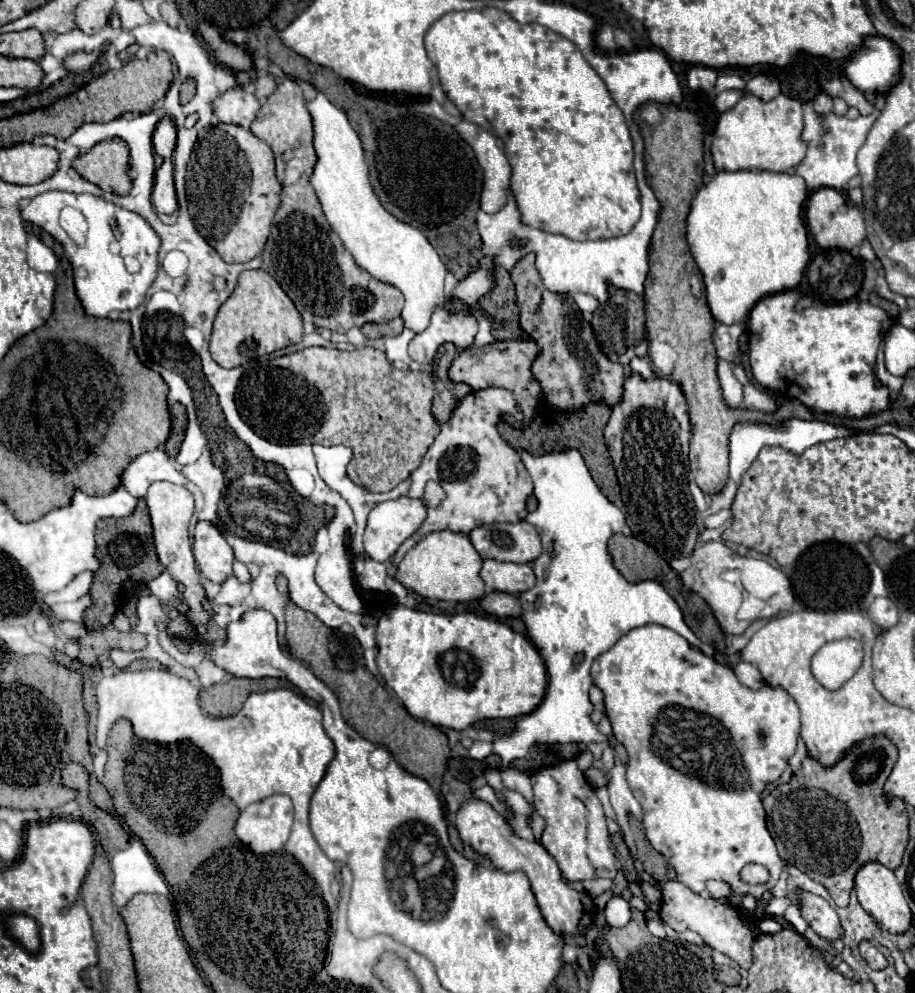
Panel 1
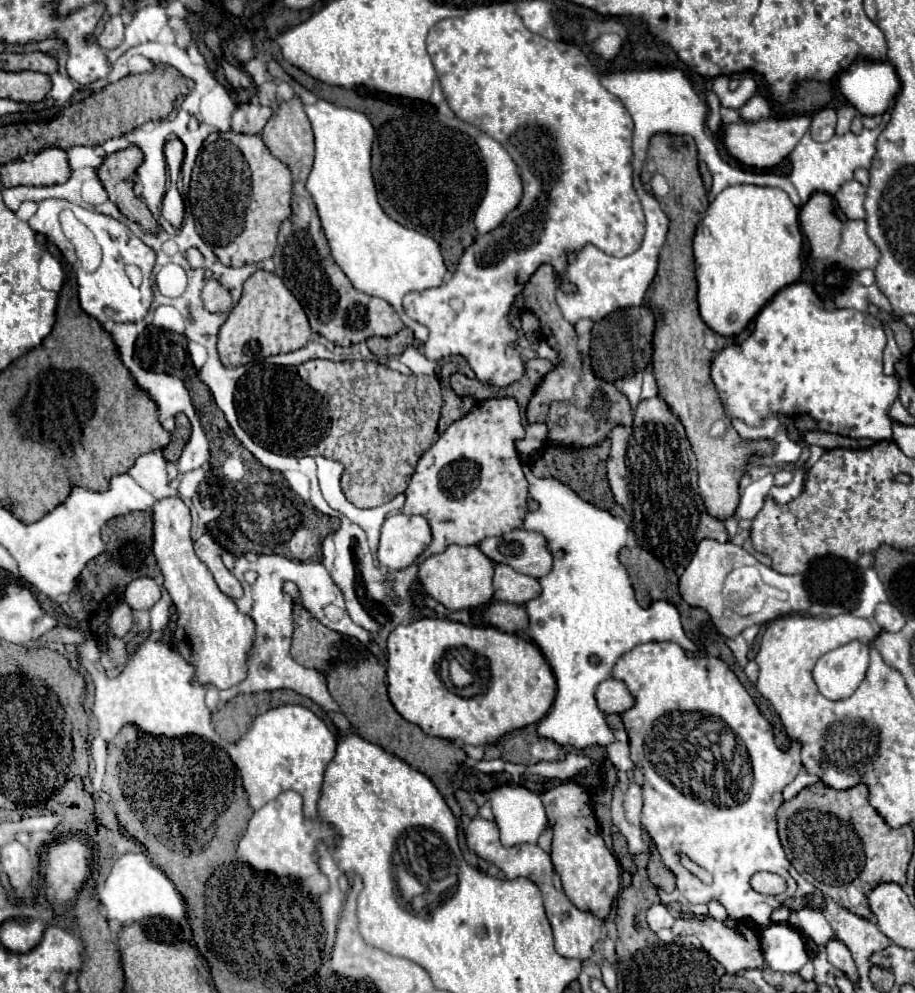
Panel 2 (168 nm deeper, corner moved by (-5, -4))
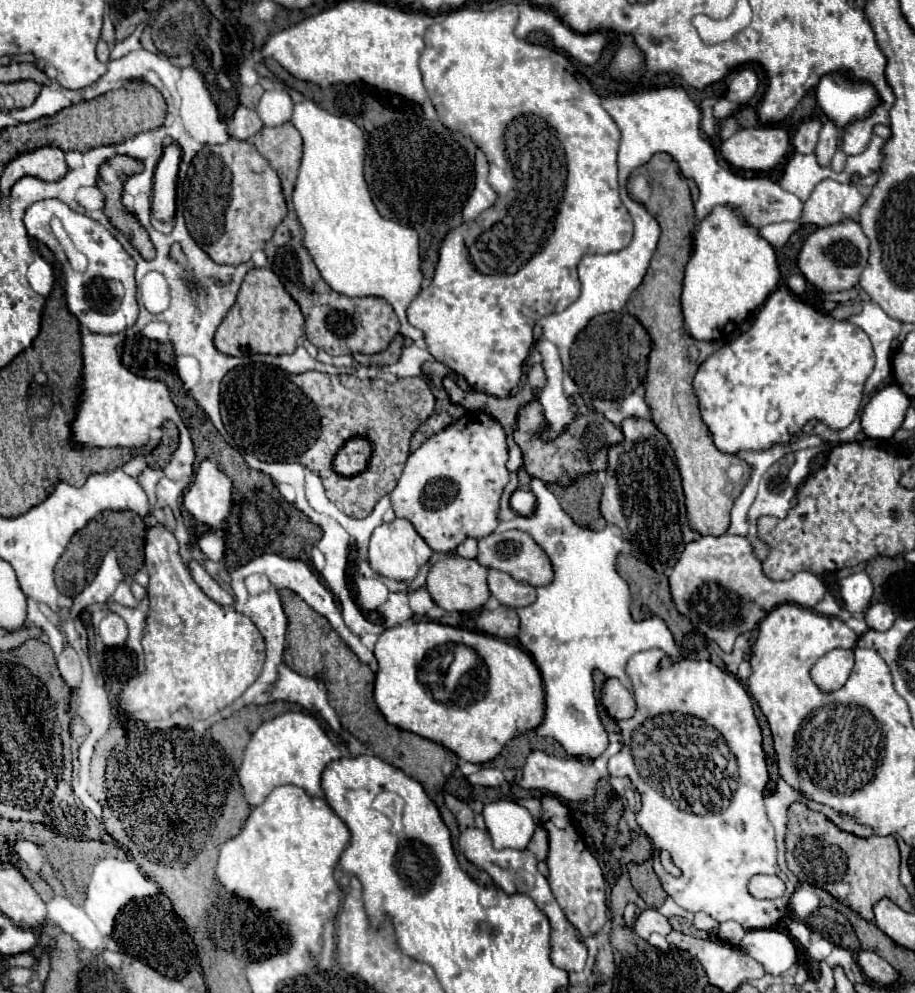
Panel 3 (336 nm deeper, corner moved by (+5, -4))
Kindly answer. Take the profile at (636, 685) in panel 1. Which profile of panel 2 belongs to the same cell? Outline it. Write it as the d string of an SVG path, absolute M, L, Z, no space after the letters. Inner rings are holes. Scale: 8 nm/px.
M651 642L651 644L641 644L637 648L633 648L631 652L627 652L613 668L613 678L621 680L627 684L627 688L631 690L631 694L635 696L635 706L631 710L627 710L623 714L623 722L625 722L625 730L629 734L629 744L631 744L631 760L633 764L643 772L645 776L645 784L643 784L643 814L641 814L641 826L649 832L649 836L653 838L659 854L661 854L661 860L663 864L675 874L675 882L677 882L677 890L691 902L691 904L709 904L711 900L717 900L725 906L727 914L729 916L735 916L735 920L753 920L755 924L759 926L769 926L771 924L771 912L777 910L783 900L791 898L795 894L795 880L789 876L787 868L789 868L789 860L785 856L785 850L779 842L779 836L777 836L777 810L779 806L783 804L783 788L799 774L801 770L801 756L799 756L799 744L791 744L791 748L787 752L781 752L777 746L775 746L775 740L773 740L773 728L771 724L763 718L763 714L759 712L759 708L755 706L753 698L749 696L749 692L745 690L745 686L739 682L739 678L729 670L729 666L719 658L713 656L703 656L696 658L687 658L685 656L685 650L675 644L675 642ZM683 852L687 854L695 864L699 864L701 868L705 868L707 872L713 874L713 882L707 886L703 884L699 878L695 878L693 874L689 874L681 864L679 864L679 858L677 854ZM759 870L769 870L769 872L775 872L779 876L783 876L787 880L787 892L785 894L779 894L779 896L765 896L765 894L757 894L749 880L755 872Z

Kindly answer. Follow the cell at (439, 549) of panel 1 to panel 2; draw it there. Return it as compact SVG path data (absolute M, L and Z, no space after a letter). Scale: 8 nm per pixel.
M451 544L445 552L429 556L419 566L419 578L429 596L441 602L447 610L463 610L487 604L493 598L493 562L483 556L477 546Z

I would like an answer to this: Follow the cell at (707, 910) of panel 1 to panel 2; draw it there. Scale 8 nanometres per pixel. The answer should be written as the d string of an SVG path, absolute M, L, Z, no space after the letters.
M701 916L701 918L691 918L691 920L685 920L685 918L679 918L675 924L673 924L673 934L675 936L697 936L701 938L701 944L703 944L703 950L707 950L723 968L727 974L739 974L747 968L763 968L765 966L765 960L763 960L763 954L759 950L759 938L757 934L735 922L735 920L727 920L727 926L725 922L717 922L709 916Z

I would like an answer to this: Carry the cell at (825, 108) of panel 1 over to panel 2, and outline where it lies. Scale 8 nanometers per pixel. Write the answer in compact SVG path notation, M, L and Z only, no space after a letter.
M831 108L819 110L811 118L811 138L815 142L831 140L831 136L835 136L835 122L837 122L835 110L831 110Z

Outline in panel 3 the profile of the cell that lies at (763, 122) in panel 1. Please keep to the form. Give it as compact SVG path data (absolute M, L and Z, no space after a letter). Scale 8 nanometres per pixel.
M779 126L743 128L721 142L723 158L741 170L763 172L775 168L787 154L791 138Z

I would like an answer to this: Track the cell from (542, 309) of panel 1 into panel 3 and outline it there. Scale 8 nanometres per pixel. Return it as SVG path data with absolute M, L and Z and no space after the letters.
M573 394L575 406L577 406L577 416L575 420L567 426L565 432L561 432L555 438L543 440L543 406L535 398L529 404L525 404L519 410L517 416L517 428L515 428L515 442L523 450L523 466L529 472L529 476L539 478L543 482L561 482L561 484L571 484L577 474L591 474L607 468L607 448L623 440L623 432L619 426L609 422L605 414L597 410L589 410L587 404L579 394Z

